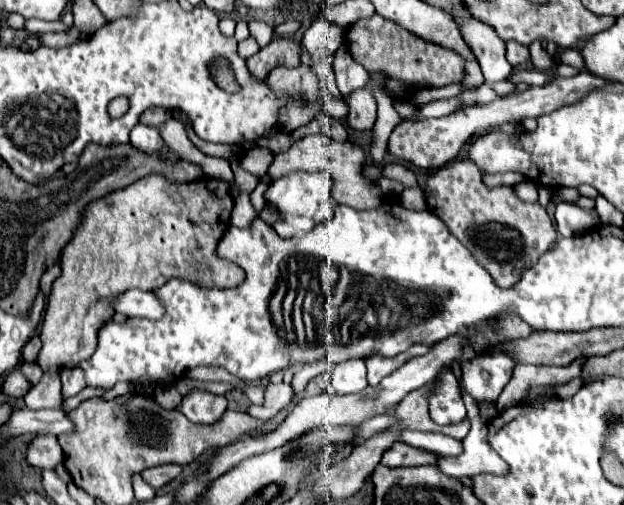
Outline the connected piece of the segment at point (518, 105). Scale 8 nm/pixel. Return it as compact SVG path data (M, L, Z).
M581 71L575 77L557 77L547 87L529 87L523 93L513 91L491 103L467 107L467 109L455 111L447 117L425 119L425 121L417 121L417 123L401 121L389 137L387 151L401 161L413 163L415 167L439 169L445 163L453 161L457 157L457 153L461 151L461 147L473 139L473 135L479 137L479 135L487 133L489 127L497 129L503 123L521 123L525 117L539 117L543 113L551 113L551 111L559 109L559 105L569 105L571 101L575 101L575 97L583 97L583 93L587 93L587 89L591 89L591 85L603 85L603 81L607 81L607 79Z

